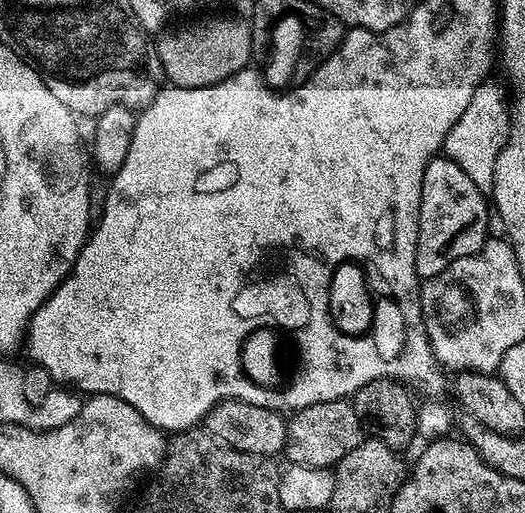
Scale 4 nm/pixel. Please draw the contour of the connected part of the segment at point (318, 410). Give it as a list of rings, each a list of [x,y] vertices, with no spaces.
[[[335,397],[335,399],[327,403],[317,403],[316,405],[302,407],[299,411],[295,411],[289,416],[286,424],[284,455],[290,458],[289,462],[291,464],[299,463],[300,465],[312,465],[313,467],[333,468],[348,453],[352,453],[352,449],[356,449],[356,445],[360,445],[363,438],[364,428],[361,421],[356,417],[353,406],[349,402]]]

